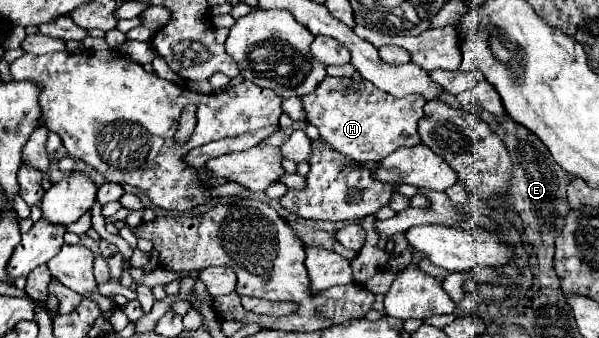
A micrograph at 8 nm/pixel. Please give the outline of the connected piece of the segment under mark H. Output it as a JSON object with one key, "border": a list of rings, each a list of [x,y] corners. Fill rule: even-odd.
{"border":[[[326,76],[326,80],[322,80],[318,84],[318,88],[314,92],[310,92],[308,96],[302,98],[304,102],[304,110],[308,116],[308,122],[314,124],[322,138],[340,154],[344,154],[346,158],[354,160],[354,162],[380,162],[382,158],[386,158],[388,154],[392,154],[398,148],[412,148],[420,142],[418,138],[418,120],[424,116],[424,104],[426,100],[422,96],[406,96],[396,100],[394,96],[388,96],[386,92],[380,92],[372,82],[362,80],[360,84],[354,82],[352,78],[330,78]]]}

